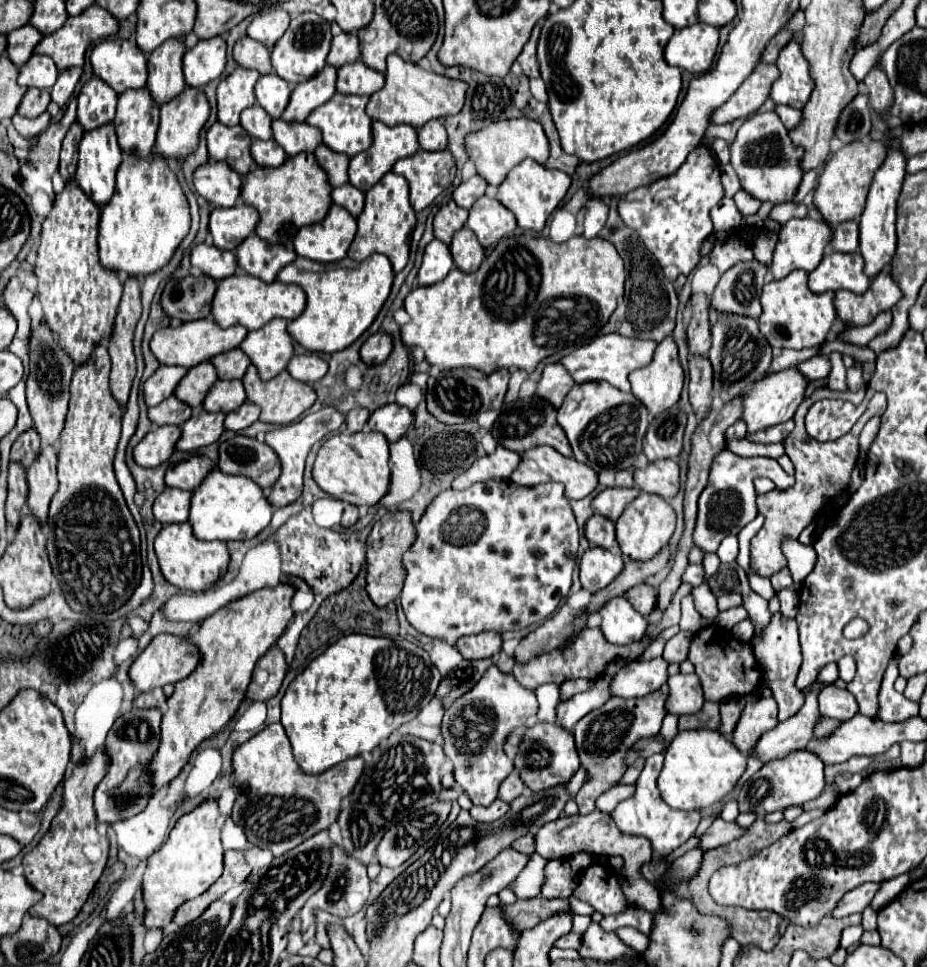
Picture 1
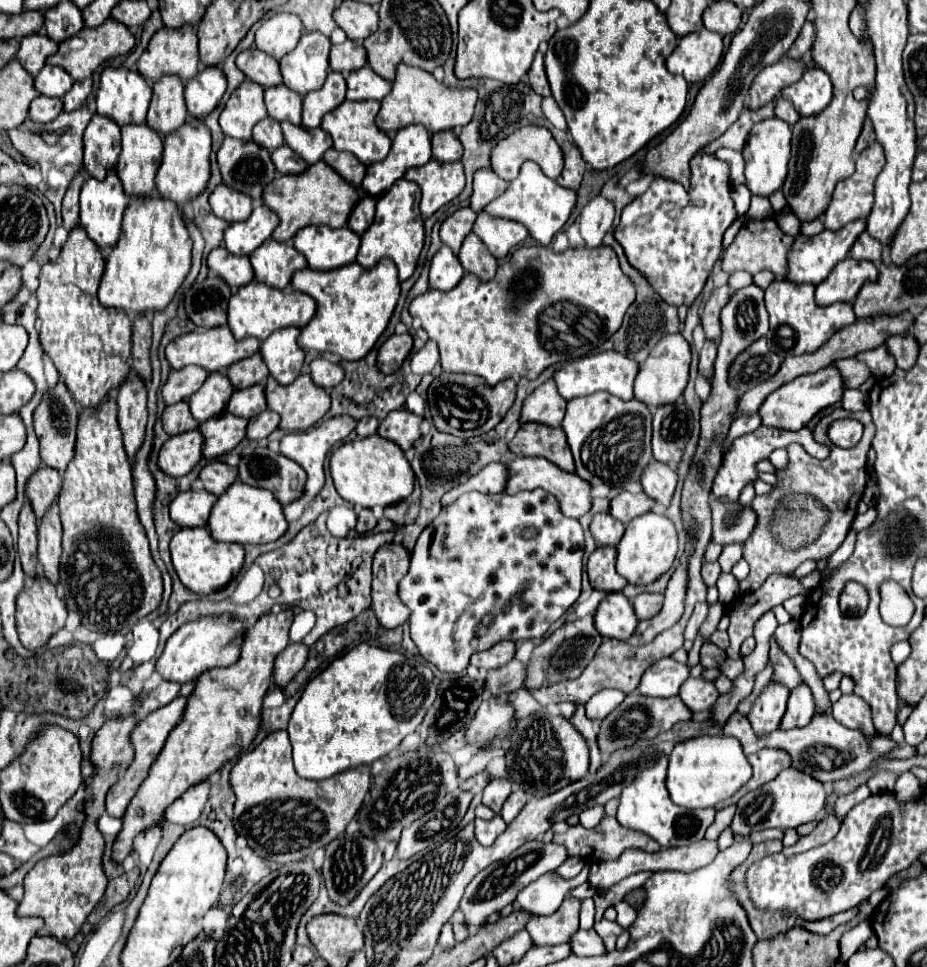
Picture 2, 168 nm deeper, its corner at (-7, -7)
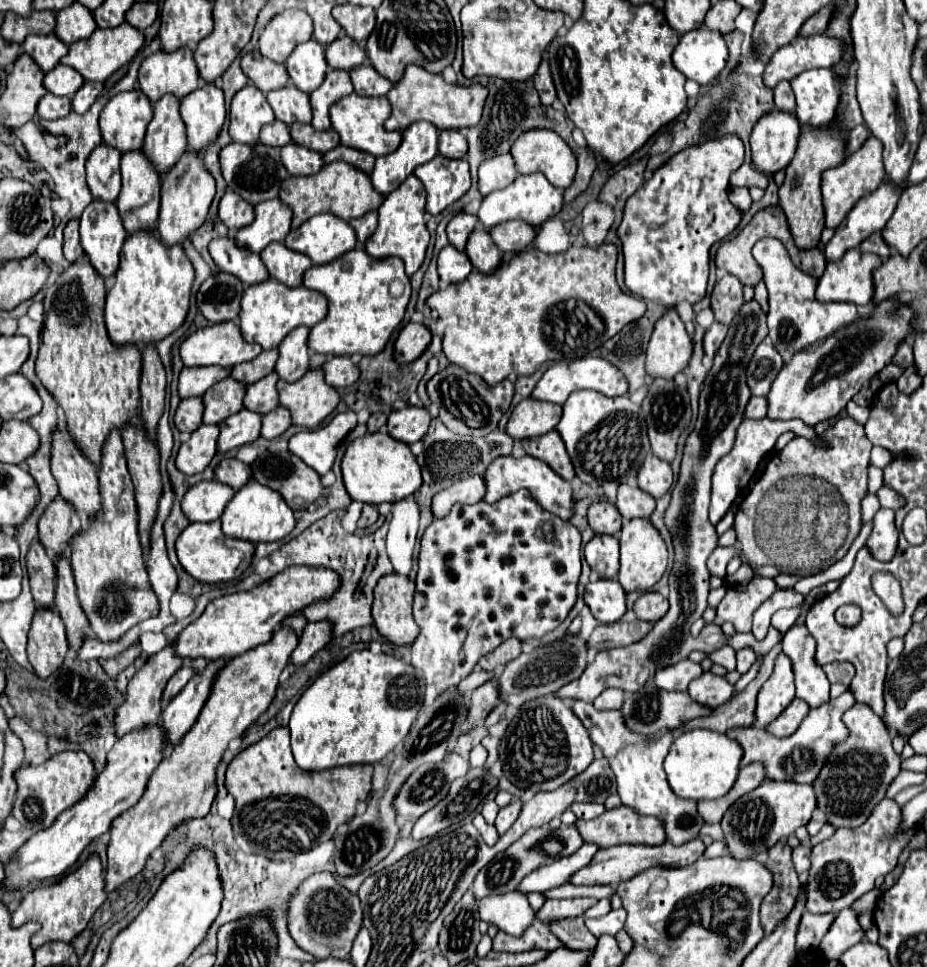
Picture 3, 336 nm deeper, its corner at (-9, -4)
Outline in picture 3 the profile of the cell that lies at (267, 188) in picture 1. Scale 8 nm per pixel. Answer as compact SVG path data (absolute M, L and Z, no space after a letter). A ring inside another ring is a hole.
M334 161L330 165L324 165L322 171L316 175L288 177L282 183L280 199L292 209L292 213L294 213L292 229L296 229L298 225L302 225L304 221L308 221L312 215L316 215L320 211L330 211L330 213L346 219L346 221L362 217L368 211L376 211L382 205L384 195L380 195L372 187L372 181L366 173L354 169L352 165L346 165L344 161Z

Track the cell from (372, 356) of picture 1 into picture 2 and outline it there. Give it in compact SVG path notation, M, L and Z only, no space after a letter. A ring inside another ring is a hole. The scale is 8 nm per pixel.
M406 332L406 334L392 334L378 350L378 358L376 358L376 364L378 368L384 372L384 374L394 374L404 358L410 354L412 350L412 336Z

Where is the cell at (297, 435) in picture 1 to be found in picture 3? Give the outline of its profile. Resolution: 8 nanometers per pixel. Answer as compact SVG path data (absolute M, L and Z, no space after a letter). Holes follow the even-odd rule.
M338 413L328 425L314 431L300 431L290 437L290 451L310 465L318 475L326 475L336 459L338 443L356 427L356 413Z

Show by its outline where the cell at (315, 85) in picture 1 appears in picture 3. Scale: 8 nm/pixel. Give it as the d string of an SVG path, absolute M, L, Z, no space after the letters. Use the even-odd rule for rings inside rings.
M328 69L324 83L310 93L310 103L312 103L312 127L318 131L330 129L330 117L328 117L328 109L340 101L342 97L352 93L352 81L348 71L336 71L336 69Z

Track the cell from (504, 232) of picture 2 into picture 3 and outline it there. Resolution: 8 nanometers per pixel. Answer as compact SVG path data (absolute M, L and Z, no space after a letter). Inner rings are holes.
M508 221L490 229L490 235L500 251L520 251L534 241L536 229L526 221Z

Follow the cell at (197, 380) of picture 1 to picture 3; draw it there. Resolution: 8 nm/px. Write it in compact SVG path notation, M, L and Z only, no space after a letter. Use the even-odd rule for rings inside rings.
M232 377L220 381L206 391L204 399L204 423L222 423L226 417L238 413L244 407L246 387Z

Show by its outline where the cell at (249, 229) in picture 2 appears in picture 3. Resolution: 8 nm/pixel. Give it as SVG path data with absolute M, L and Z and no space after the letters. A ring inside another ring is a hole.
M280 199L256 205L256 221L236 233L238 247L260 253L274 241L284 241L292 223L292 211Z

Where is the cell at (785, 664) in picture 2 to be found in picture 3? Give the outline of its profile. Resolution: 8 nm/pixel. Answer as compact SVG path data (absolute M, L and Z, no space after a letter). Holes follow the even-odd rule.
M794 625L782 639L782 651L792 659L796 675L796 697L806 701L810 709L830 699L830 683L822 667L814 661L816 641L804 625Z

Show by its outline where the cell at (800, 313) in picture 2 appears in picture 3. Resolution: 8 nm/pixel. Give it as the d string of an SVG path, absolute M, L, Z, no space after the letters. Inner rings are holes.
M762 239L754 245L754 259L762 267L764 283L768 289L768 337L772 345L784 353L784 351L802 351L818 341L824 341L828 335L832 335L836 329L842 329L850 325L854 319L858 319L856 305L850 303L820 303L814 297L816 291L816 279L808 273L802 273L786 253L784 245L774 239Z

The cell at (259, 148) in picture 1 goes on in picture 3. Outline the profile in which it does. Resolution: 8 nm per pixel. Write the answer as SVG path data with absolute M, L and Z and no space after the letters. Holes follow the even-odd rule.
M288 143L282 147L282 163L290 175L314 175L322 169L322 153L310 151L302 145Z

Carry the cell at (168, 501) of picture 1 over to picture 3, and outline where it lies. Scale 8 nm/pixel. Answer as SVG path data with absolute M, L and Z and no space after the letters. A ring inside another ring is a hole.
M200 481L190 487L182 499L182 511L190 521L220 519L226 503L234 497L234 489L220 481Z

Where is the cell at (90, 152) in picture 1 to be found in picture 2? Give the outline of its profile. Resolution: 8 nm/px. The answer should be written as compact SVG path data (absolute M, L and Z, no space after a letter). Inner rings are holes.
M116 168L108 172L104 180L92 180L92 176L84 182L80 192L80 224L86 228L88 236L104 250L108 246L114 246L120 236L120 222L122 212L128 206L128 198L124 196L124 188L120 188L120 178L116 174Z

